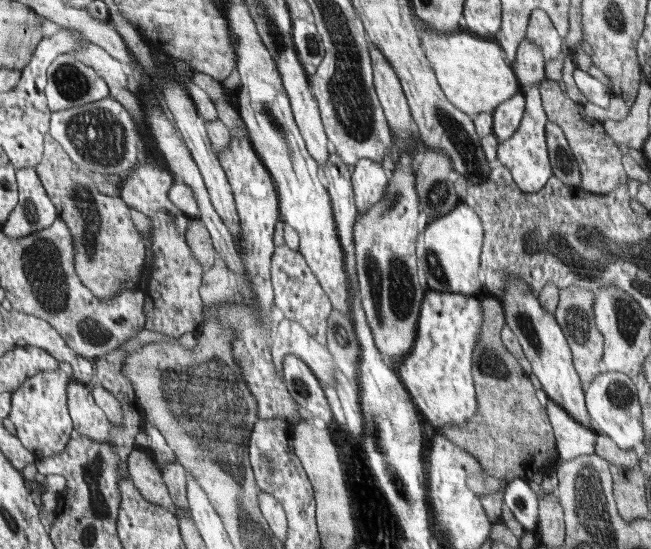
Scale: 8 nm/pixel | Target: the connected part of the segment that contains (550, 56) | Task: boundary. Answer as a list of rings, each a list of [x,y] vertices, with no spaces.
[[[540,8],[532,11],[525,38],[541,48],[546,63],[561,55],[564,59],[566,57],[563,54],[563,37],[559,35],[548,13]]]

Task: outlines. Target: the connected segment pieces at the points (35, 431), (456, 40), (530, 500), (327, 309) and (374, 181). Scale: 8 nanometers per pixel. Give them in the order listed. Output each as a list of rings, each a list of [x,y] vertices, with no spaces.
[[[60,367],[52,371],[42,371],[28,379],[11,396],[11,412],[7,419],[12,420],[17,436],[35,459],[46,459],[60,455],[67,449],[74,430],[68,408],[68,388],[76,381],[74,374],[66,374]]]
[[[419,22],[420,36],[430,57],[431,67],[447,99],[456,105],[456,108],[474,118],[480,112],[493,113],[496,107],[514,98],[518,92],[519,79],[500,54],[501,46],[498,42],[488,42],[488,38],[479,37],[474,33],[470,36],[464,28],[451,33],[439,33],[424,26],[424,22]]]
[[[512,479],[505,483],[503,502],[526,531],[537,530],[537,522],[539,521],[537,493],[538,490],[532,482]]]
[[[280,245],[276,247],[276,252],[271,258],[271,280],[275,285],[275,299],[277,311],[284,312],[284,316],[288,320],[298,322],[316,342],[327,346],[326,339],[326,320],[332,312],[329,296],[320,286],[316,275],[307,265],[303,254],[298,250],[292,250],[288,245]]]
[[[360,159],[351,170],[355,205],[363,212],[383,199],[389,179],[382,165],[370,159]]]

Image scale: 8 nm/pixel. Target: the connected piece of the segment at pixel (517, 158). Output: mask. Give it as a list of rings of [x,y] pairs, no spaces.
[[[542,82],[534,83],[525,89],[525,112],[522,122],[517,126],[514,134],[503,140],[497,146],[497,159],[506,168],[511,169],[510,176],[524,193],[535,193],[546,186],[548,179],[552,176],[551,160],[548,160],[548,150],[544,140],[544,124],[546,120],[546,110],[542,110],[540,102],[540,91]]]

